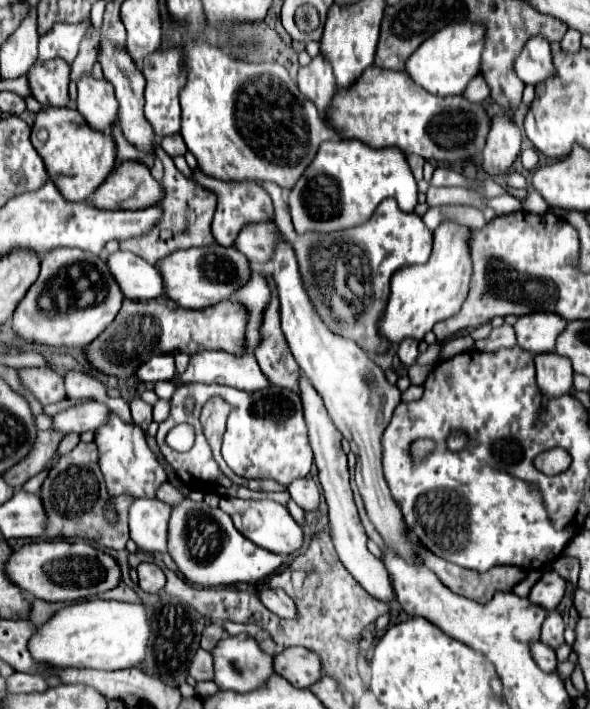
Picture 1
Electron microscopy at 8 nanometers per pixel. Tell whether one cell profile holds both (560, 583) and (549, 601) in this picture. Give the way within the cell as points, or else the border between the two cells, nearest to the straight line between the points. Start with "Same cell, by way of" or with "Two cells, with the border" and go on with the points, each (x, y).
Same cell, by way of (551, 592)

